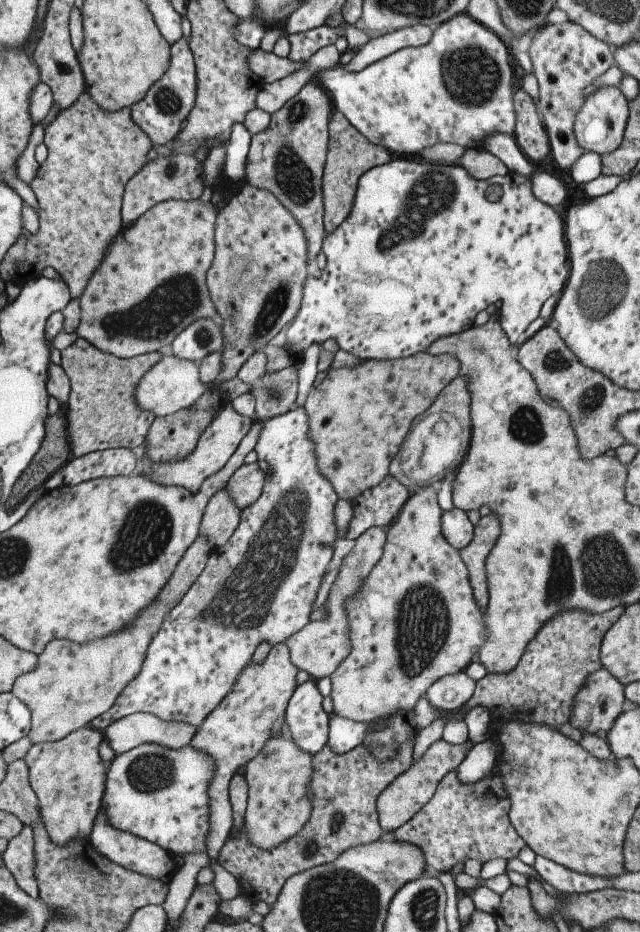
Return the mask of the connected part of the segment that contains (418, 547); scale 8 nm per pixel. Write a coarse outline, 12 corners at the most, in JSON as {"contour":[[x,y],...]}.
{"contour":[[412,493],[344,600],[334,713],[415,712],[486,644],[486,612]]}

